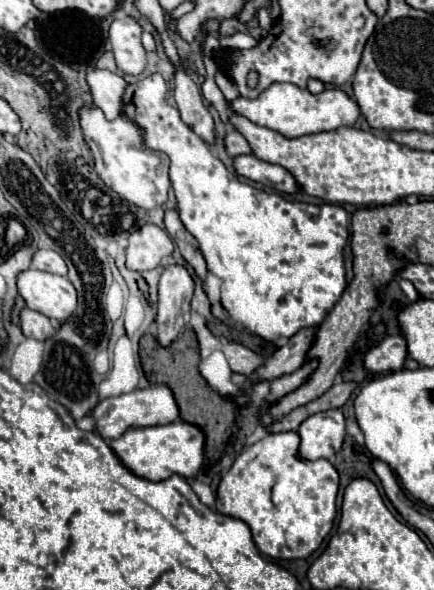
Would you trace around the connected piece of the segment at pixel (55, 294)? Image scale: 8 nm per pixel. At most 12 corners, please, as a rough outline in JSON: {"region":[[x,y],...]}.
{"region":[[23,270],[17,290],[31,310],[67,320],[77,292],[65,276]]}

